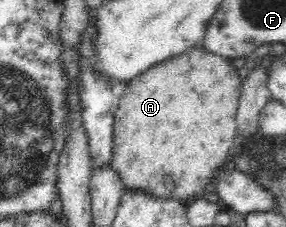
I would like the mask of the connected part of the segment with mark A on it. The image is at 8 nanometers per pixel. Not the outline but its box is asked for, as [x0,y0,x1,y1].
[110,47,244,202]

